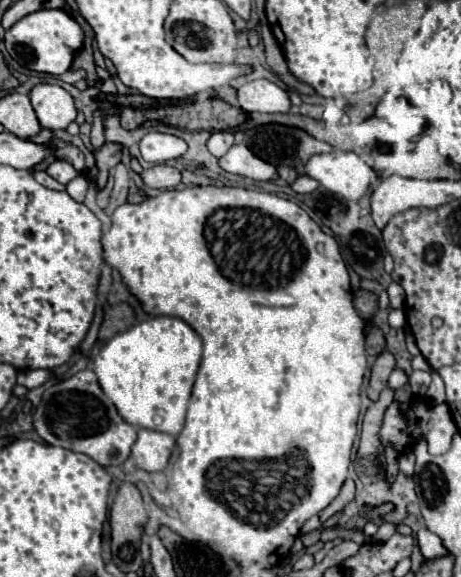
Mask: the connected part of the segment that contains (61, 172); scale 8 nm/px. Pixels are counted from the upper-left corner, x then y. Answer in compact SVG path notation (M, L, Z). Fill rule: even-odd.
M57 160L57 162L53 162L53 164L47 168L47 174L49 174L51 178L55 178L57 182L67 184L67 182L71 182L71 180L77 176L77 170L75 170L69 162Z

